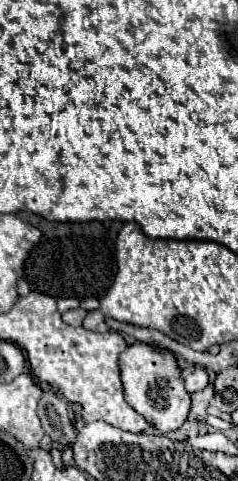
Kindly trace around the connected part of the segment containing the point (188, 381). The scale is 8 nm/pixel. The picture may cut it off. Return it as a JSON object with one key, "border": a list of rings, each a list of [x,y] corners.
{"border":[[[191,365],[191,367],[183,369],[183,379],[185,379],[185,387],[189,393],[201,391],[209,383],[209,375],[207,375],[205,367],[201,367],[201,365]]]}

